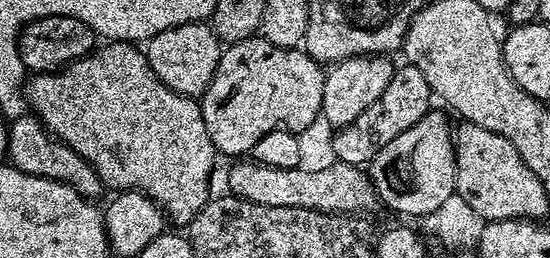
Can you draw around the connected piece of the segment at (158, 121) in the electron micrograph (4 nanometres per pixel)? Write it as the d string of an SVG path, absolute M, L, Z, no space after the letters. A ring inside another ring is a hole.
M116 41L110 42L108 45L105 45L105 48L100 51L100 49L94 49L89 52L88 55L85 55L82 59L74 59L72 63L62 66L60 69L55 71L42 71L40 73L34 74L32 76L33 80L30 83L26 82L24 84L25 88L25 102L27 104L28 110L32 112L32 114L36 115L38 119L41 120L41 124L44 125L45 130L49 132L50 135L53 136L54 139L59 143L65 143L71 149L75 149L75 153L79 153L79 157L83 157L83 161L87 161L90 166L93 167L93 174L96 176L98 180L102 179L103 182L106 183L107 186L110 187L110 192L120 193L122 191L141 191L145 196L149 199L153 200L154 203L157 204L158 208L167 216L169 214L169 219L173 223L182 223L182 225L188 225L193 222L193 218L198 215L205 208L205 204L209 202L211 198L211 192L209 192L209 178L213 175L213 158L215 158L215 152L213 150L213 142L211 141L211 137L207 133L207 125L203 121L203 113L201 112L201 104L198 102L196 98L180 95L179 93L175 93L171 89L167 89L167 85L163 85L163 81L159 81L159 77L155 77L155 69L151 69L151 65L147 61L147 57L145 56L144 50L140 46L131 44L131 43L119 43Z

